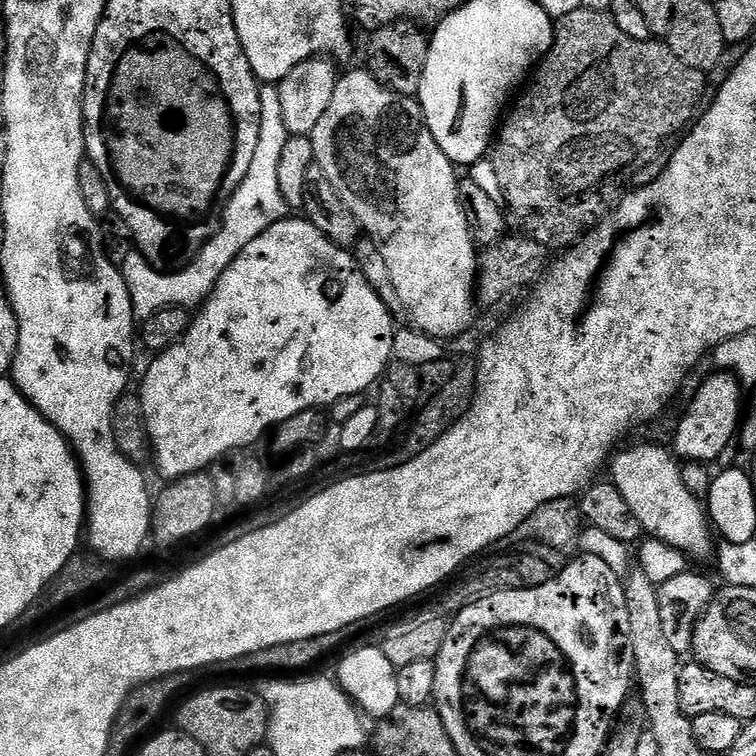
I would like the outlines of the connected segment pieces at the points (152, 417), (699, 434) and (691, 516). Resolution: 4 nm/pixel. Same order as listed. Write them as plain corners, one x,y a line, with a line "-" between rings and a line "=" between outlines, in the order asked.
285,218
274,226
270,226
234,262
230,262
227,270
220,275
218,282
212,287
206,299
199,305
198,311
193,315
192,325
186,330
186,334
176,344
163,349
160,356
148,368
144,376
144,385
138,389
138,395
142,402
144,421
148,427
150,452
156,456
156,464
160,472
167,478
179,478
189,476
192,472
203,472
211,469
215,460
223,458
227,452
235,448
244,448
251,440
256,440
264,431
275,429
276,425
294,418
299,412
305,412
308,408
320,408
331,406
343,396
358,396
367,393
367,388
377,383
388,371
388,365
394,356
398,328
392,325
393,313
382,302
379,294
366,282
366,278
356,267
353,253
347,248
341,248
322,230
318,230
307,218
292,220
=
716,374
712,376
696,392
692,401
687,401
684,417
678,426
678,434
674,441
674,452
677,457
685,456
688,460
716,460
728,448
728,443
733,443
738,429
742,423
742,400
740,404
740,392
742,385
735,376
731,374
=
641,442
637,448
619,452
610,460
610,480
622,494
622,498
626,498
631,519
637,525
640,523
648,531
649,537
678,549
688,558
711,557
714,552
714,532
710,527
705,505
701,501
699,504
695,494
688,489
688,484
676,465
677,457
667,447
647,442

